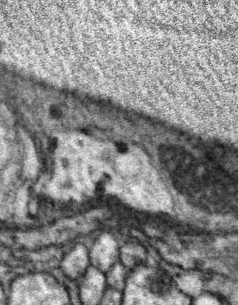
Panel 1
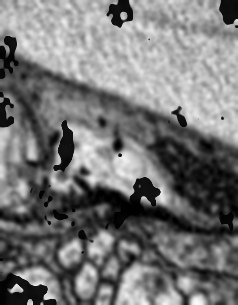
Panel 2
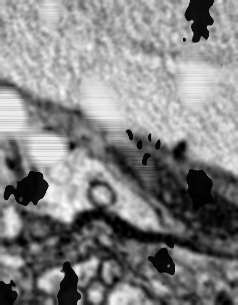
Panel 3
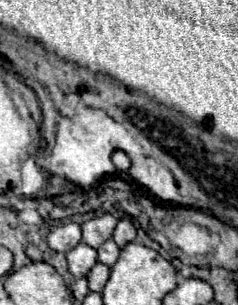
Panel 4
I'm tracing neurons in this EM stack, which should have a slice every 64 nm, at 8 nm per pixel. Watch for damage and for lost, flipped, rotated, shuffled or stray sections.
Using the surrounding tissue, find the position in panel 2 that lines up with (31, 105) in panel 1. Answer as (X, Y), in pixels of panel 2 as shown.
(37, 96)

